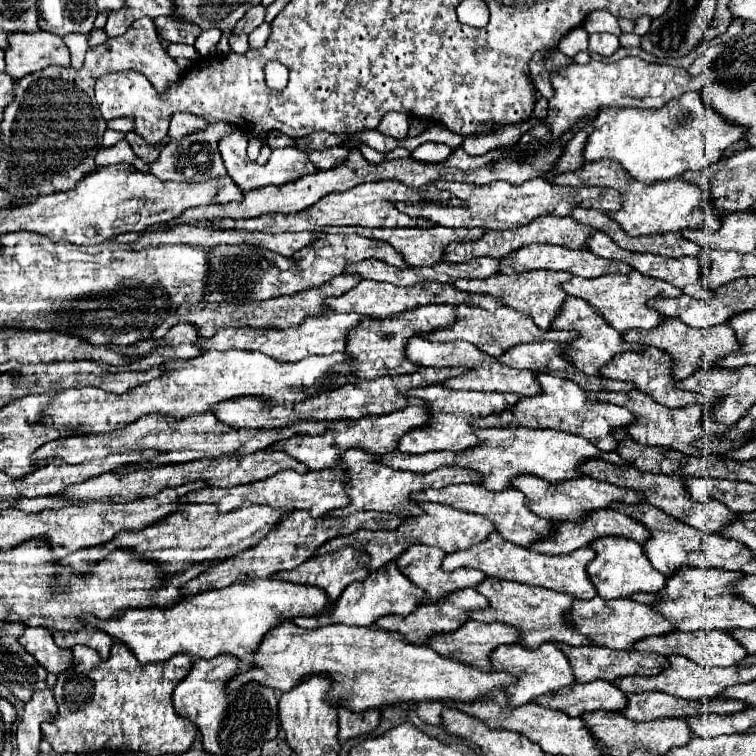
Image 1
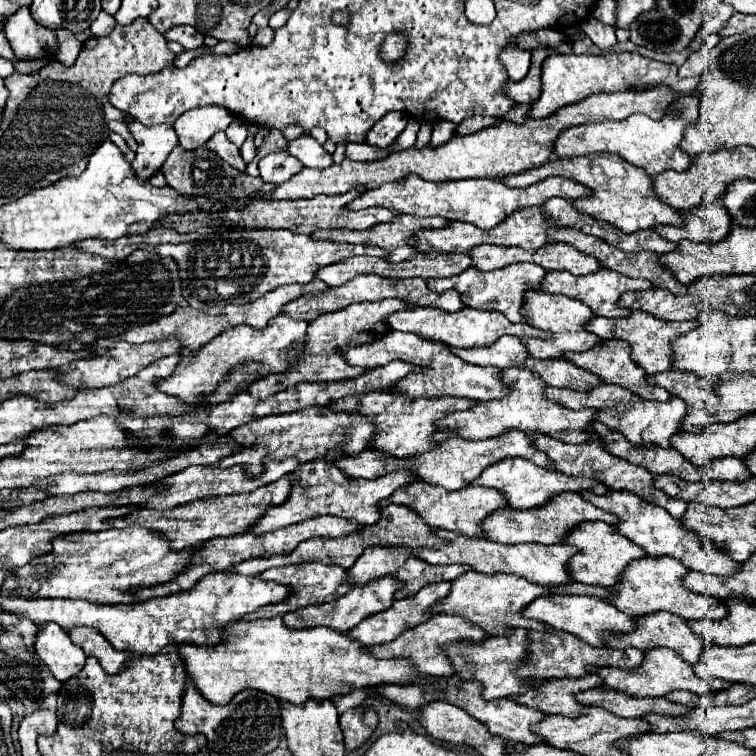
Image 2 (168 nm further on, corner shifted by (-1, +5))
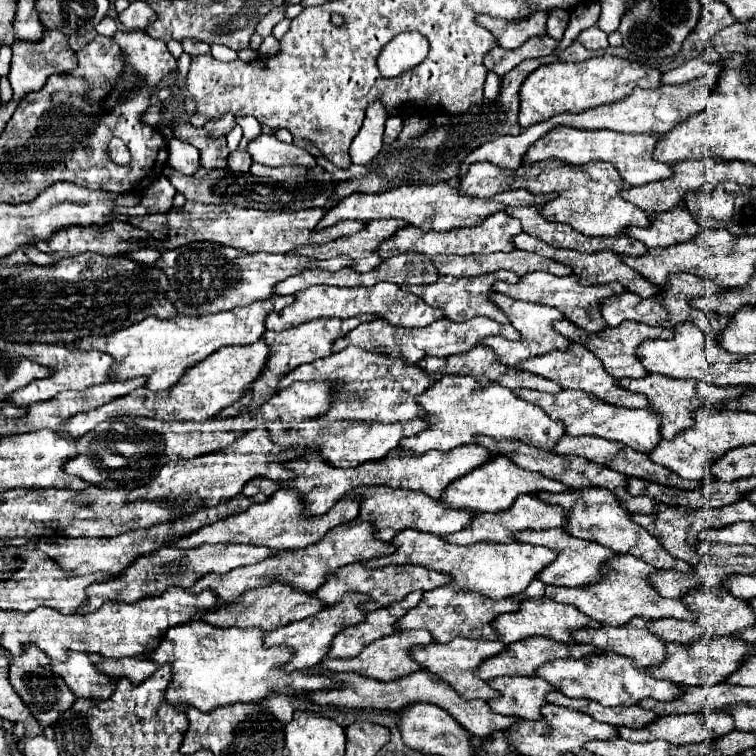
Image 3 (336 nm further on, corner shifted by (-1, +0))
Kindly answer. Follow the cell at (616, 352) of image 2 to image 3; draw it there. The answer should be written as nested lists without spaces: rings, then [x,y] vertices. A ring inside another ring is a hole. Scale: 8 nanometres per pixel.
[[[572,344],[572,346],[568,346],[566,352],[552,350],[544,356],[528,358],[528,362],[520,362],[518,370],[526,370],[526,372],[538,374],[542,378],[548,378],[552,382],[558,382],[562,388],[578,388],[578,390],[590,392],[596,398],[600,398],[602,402],[608,402],[612,406],[624,406],[624,408],[646,408],[648,406],[648,400],[642,394],[632,394],[630,390],[624,390],[622,386],[618,386],[616,378],[606,374],[602,362],[582,344]]]

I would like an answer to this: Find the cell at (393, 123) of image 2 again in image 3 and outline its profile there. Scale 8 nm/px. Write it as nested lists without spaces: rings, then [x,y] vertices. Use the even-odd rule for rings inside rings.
[[[388,116],[386,132],[384,132],[384,146],[390,146],[398,138],[400,132],[402,132],[402,118],[400,116]]]

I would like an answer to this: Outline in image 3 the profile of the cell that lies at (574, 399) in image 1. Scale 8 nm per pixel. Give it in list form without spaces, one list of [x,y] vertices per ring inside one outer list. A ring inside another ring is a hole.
[[[444,376],[424,394],[420,394],[420,404],[424,406],[422,420],[428,422],[428,428],[400,442],[400,450],[404,450],[404,454],[408,450],[412,450],[412,454],[424,454],[428,450],[452,450],[462,444],[472,444],[478,434],[494,440],[516,438],[528,446],[552,450],[554,444],[564,436],[562,422],[550,420],[544,410],[520,400],[512,390],[496,382],[482,388],[476,378]]]

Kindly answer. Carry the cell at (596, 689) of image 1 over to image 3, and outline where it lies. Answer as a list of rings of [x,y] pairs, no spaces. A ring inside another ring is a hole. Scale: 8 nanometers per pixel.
[[[492,678],[492,688],[500,692],[488,706],[496,714],[506,714],[522,720],[538,720],[540,708],[546,704],[546,694],[554,690],[544,678]]]

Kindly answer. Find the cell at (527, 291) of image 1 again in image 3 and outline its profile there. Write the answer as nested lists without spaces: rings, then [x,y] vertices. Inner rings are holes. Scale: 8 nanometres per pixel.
[[[500,270],[500,272],[492,272],[492,274],[482,274],[482,276],[470,276],[470,278],[456,278],[456,276],[440,276],[434,284],[426,284],[426,286],[400,286],[406,292],[416,294],[418,298],[422,298],[428,306],[432,308],[440,308],[444,312],[444,318],[454,320],[454,322],[464,322],[468,318],[474,316],[486,316],[492,318],[500,324],[508,324],[508,318],[504,316],[502,310],[498,310],[490,300],[488,294],[492,292],[492,284],[496,280],[508,280],[508,282],[518,282],[520,278],[510,272],[510,270]]]

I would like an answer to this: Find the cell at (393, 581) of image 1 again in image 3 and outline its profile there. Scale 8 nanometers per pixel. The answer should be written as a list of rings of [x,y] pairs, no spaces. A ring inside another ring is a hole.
[[[346,594],[340,602],[324,608],[322,612],[318,612],[312,618],[300,620],[300,622],[292,622],[290,626],[282,626],[276,628],[272,632],[264,634],[264,644],[266,646],[288,646],[292,650],[292,662],[288,662],[288,670],[308,670],[314,668],[328,652],[328,646],[332,642],[332,638],[344,628],[344,626],[352,626],[364,620],[364,612],[358,608],[362,596],[360,594]]]

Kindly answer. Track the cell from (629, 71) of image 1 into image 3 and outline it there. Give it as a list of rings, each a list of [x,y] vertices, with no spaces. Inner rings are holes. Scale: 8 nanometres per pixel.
[[[600,56],[600,58],[590,58],[586,62],[554,62],[554,64],[546,64],[540,66],[538,70],[534,70],[520,86],[520,126],[528,128],[536,122],[544,122],[556,114],[580,114],[588,108],[596,108],[596,106],[604,106],[604,104],[612,104],[612,102],[620,102],[620,98],[626,98],[628,94],[632,94],[632,90],[640,86],[640,88],[658,88],[660,86],[660,72],[656,68],[638,64],[638,62],[630,62],[624,58],[616,58],[616,56]]]

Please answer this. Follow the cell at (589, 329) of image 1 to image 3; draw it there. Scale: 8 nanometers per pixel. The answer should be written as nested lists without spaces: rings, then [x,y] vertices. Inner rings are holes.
[[[492,292],[492,302],[496,302],[496,306],[500,306],[500,310],[504,310],[504,314],[508,314],[510,324],[520,332],[520,340],[518,342],[510,342],[502,336],[494,336],[494,338],[486,338],[482,344],[488,346],[490,350],[496,350],[496,358],[500,358],[500,362],[504,362],[504,366],[516,366],[518,362],[526,360],[526,358],[534,358],[534,356],[542,356],[548,354],[552,350],[566,350],[570,340],[556,334],[552,328],[554,320],[562,320],[564,314],[560,314],[560,310],[554,310],[550,306],[542,306],[542,304],[530,304],[530,302],[520,302],[520,300],[512,300],[506,294],[498,294]]]

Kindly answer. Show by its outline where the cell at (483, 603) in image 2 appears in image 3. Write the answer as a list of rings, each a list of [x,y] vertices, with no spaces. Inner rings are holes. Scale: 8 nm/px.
[[[440,586],[436,590],[430,590],[424,594],[424,598],[420,600],[420,604],[412,610],[408,610],[408,614],[404,614],[404,618],[400,618],[400,622],[396,622],[396,628],[400,630],[412,630],[412,628],[422,628],[428,630],[432,634],[432,638],[436,642],[448,642],[452,638],[458,636],[468,636],[468,638],[498,638],[498,634],[492,630],[490,622],[504,614],[504,612],[516,612],[520,608],[518,600],[512,598],[504,598],[504,600],[490,600],[484,598],[482,594],[470,594],[470,592],[456,592],[452,586]]]

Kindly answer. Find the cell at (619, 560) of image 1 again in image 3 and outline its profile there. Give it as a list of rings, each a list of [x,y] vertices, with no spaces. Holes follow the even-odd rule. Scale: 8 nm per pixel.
[[[550,528],[550,530],[542,530],[542,532],[534,532],[534,530],[522,530],[516,532],[514,538],[518,542],[528,542],[528,544],[536,544],[536,546],[546,546],[550,550],[556,550],[556,562],[552,562],[552,566],[546,566],[546,570],[542,570],[536,578],[542,580],[544,584],[554,584],[554,586],[588,586],[600,580],[600,570],[604,566],[606,560],[610,560],[614,556],[612,550],[596,544],[596,542],[588,542],[588,540],[580,540],[574,538],[570,534],[564,534],[562,528]]]

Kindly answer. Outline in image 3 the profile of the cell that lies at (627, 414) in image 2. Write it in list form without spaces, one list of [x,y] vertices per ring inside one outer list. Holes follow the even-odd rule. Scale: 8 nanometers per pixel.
[[[522,388],[520,398],[540,406],[550,418],[564,422],[566,436],[598,436],[598,438],[622,442],[626,446],[632,446],[638,452],[650,452],[660,442],[660,416],[648,408],[644,410],[616,408],[584,390],[560,390],[558,394],[548,394],[548,392]]]

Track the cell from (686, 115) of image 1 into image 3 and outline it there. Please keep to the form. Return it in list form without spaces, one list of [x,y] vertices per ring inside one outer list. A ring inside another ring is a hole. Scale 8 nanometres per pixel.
[[[556,126],[544,138],[540,138],[540,142],[534,142],[534,146],[528,148],[524,162],[530,164],[530,162],[548,160],[548,158],[558,158],[566,164],[576,164],[576,166],[588,164],[592,160],[612,162],[612,166],[620,170],[620,176],[624,178],[626,184],[642,186],[642,184],[672,176],[672,168],[668,164],[656,162],[652,158],[656,140],[658,140],[656,134],[620,134],[612,130],[576,130],[576,128]]]

